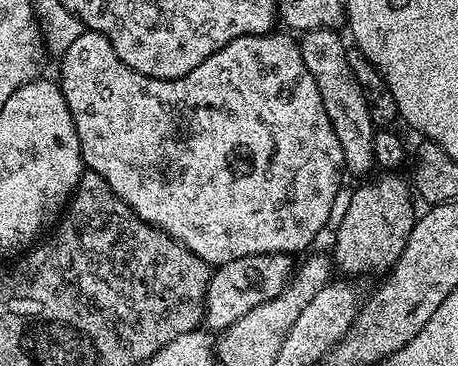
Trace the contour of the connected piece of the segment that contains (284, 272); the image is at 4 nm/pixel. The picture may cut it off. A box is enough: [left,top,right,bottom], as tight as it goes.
[204,253,296,333]

